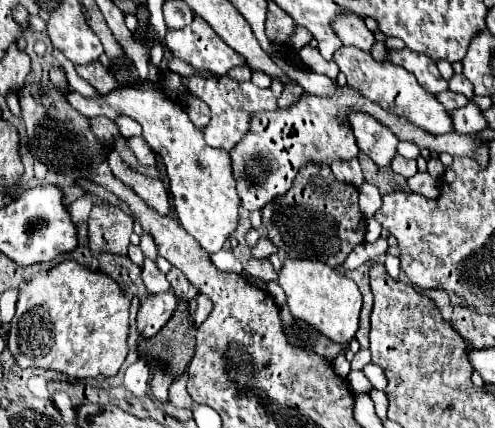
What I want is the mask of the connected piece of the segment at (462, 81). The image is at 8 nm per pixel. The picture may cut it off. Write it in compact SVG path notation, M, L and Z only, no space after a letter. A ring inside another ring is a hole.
M455 74L455 76L449 80L449 90L461 92L461 94L465 94L467 98L473 96L473 84L471 84L463 74Z

